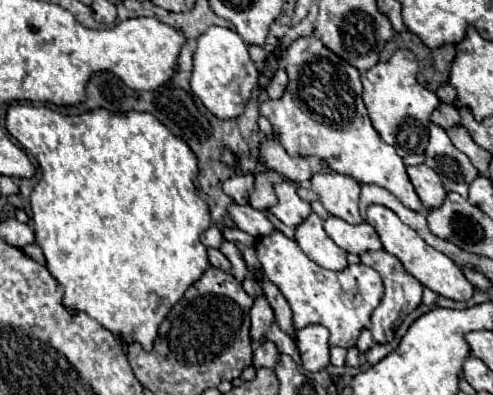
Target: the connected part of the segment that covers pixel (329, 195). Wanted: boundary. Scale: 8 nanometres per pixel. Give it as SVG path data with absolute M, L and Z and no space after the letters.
M316 173L310 179L310 189L318 193L322 205L330 211L330 215L340 217L352 225L362 223L358 209L360 185L352 177L336 173Z

